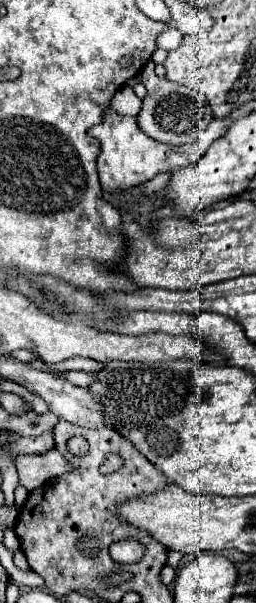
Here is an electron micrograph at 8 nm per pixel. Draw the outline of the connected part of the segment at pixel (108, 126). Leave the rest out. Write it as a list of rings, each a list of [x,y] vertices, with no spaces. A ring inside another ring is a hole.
[[[108,109],[104,115],[104,123],[100,123],[88,131],[100,143],[98,175],[100,175],[102,189],[108,193],[122,193],[130,187],[150,181],[158,173],[174,171],[174,169],[180,169],[180,167],[186,167],[186,165],[198,161],[208,151],[208,147],[214,143],[214,139],[220,139],[220,135],[224,135],[230,127],[228,121],[224,123],[220,119],[212,119],[210,125],[198,135],[198,141],[194,145],[174,147],[174,145],[164,145],[164,143],[158,143],[158,141],[146,137],[136,125],[138,125],[136,117],[118,115],[114,109]]]

